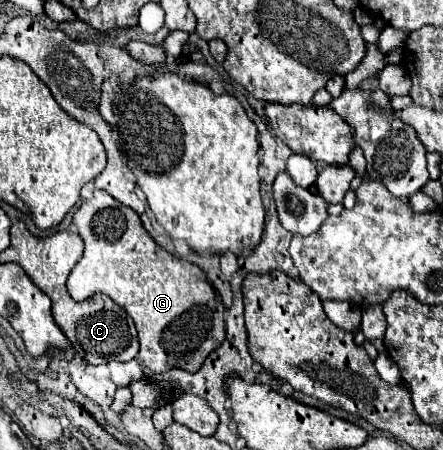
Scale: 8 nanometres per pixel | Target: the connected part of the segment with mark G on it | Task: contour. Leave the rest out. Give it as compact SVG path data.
M96 190L94 196L78 208L74 214L74 228L82 236L86 248L80 262L74 266L74 270L68 276L68 292L76 302L88 300L94 292L108 294L118 306L122 306L134 320L140 340L140 360L142 364L160 374L168 372L170 368L182 368L186 372L198 372L202 368L206 356L222 344L226 338L226 324L224 324L224 306L220 300L220 294L216 288L208 282L202 268L196 264L190 264L188 260L176 258L170 252L166 252L162 246L156 244L156 240L144 230L140 216L114 200L108 192Z

